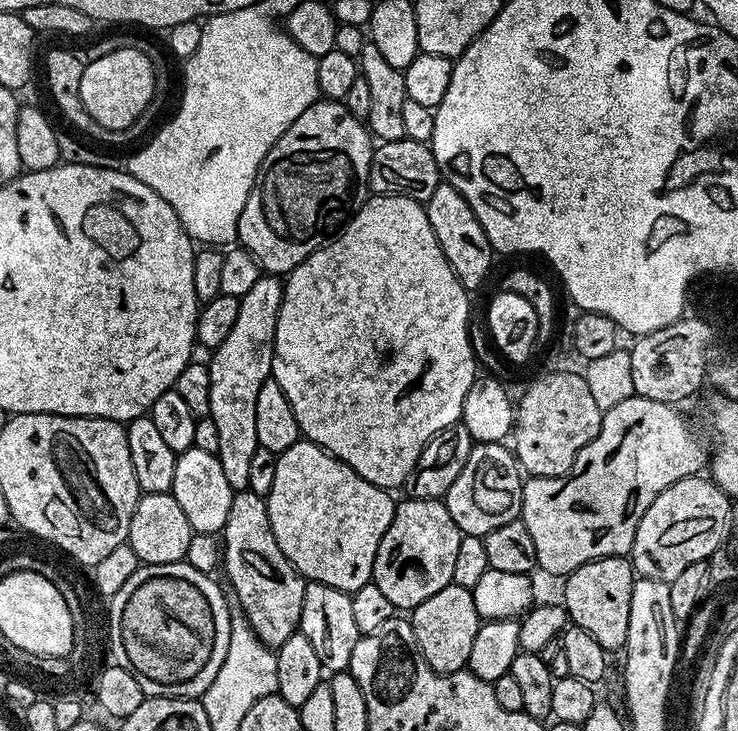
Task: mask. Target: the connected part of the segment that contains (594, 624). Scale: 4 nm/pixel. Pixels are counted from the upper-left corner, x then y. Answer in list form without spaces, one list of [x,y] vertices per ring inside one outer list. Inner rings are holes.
[[[607,556],[606,558],[591,560],[582,566],[578,566],[578,570],[574,570],[563,581],[564,597],[562,597],[562,603],[564,609],[568,612],[569,621],[575,627],[586,630],[586,634],[591,634],[597,640],[598,646],[602,646],[605,652],[609,654],[615,654],[616,651],[619,653],[627,642],[627,622],[630,619],[633,581],[632,562],[628,556]]]

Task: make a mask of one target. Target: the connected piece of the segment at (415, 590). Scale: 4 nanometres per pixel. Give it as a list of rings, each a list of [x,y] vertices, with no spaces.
[[[401,499],[386,534],[382,534],[382,542],[378,542],[371,583],[376,584],[386,598],[390,598],[397,610],[417,608],[426,602],[426,598],[434,598],[438,590],[452,583],[461,535],[443,499]]]

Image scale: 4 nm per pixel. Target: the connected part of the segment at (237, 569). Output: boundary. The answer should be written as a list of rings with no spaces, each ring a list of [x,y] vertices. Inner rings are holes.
[[[247,490],[233,495],[222,533],[222,572],[228,575],[227,587],[230,592],[232,587],[240,603],[239,611],[263,644],[275,650],[297,632],[306,581],[288,561],[286,554],[282,554],[278,538],[274,538],[265,497]]]

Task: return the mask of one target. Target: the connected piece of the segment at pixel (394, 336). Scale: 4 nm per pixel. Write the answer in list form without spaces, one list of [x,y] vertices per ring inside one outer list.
[[[373,195],[352,215],[339,235],[329,239],[321,248],[315,248],[293,272],[287,273],[283,285],[284,297],[278,314],[276,339],[272,341],[271,379],[282,386],[282,394],[286,394],[286,402],[290,402],[294,418],[298,418],[301,437],[313,440],[319,448],[346,462],[346,466],[362,474],[366,482],[379,488],[399,489],[414,470],[427,444],[439,432],[460,420],[462,402],[466,402],[470,386],[478,379],[476,356],[472,353],[472,340],[468,337],[469,293],[460,285],[450,262],[446,262],[446,254],[442,254],[438,238],[434,238],[427,207],[421,201],[405,196]]]

